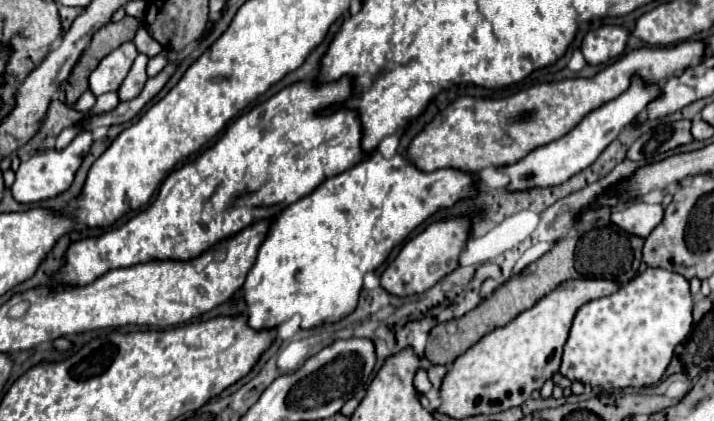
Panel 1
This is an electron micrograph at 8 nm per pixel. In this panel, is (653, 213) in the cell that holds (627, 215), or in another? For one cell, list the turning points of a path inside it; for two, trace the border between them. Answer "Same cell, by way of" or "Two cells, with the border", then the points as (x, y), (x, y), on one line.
Same cell, by way of (640, 214)

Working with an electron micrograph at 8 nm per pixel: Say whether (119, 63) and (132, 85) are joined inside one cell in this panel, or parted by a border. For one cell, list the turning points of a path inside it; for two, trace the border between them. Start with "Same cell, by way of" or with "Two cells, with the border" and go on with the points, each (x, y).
Two cells, with the border (117, 92), (139, 53)

